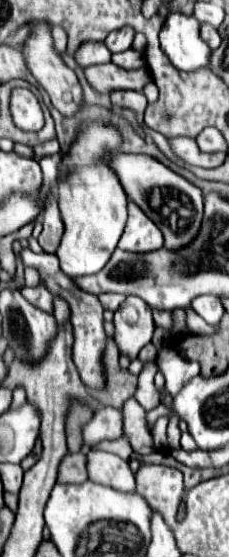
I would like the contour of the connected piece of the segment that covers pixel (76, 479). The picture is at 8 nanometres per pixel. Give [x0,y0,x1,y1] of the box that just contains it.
[57,452,87,484]

